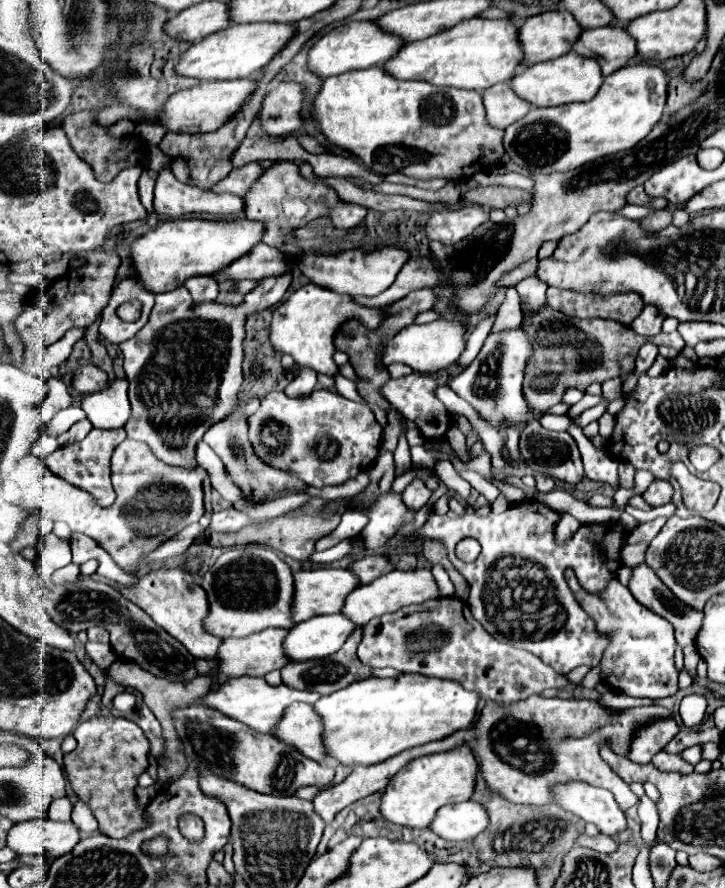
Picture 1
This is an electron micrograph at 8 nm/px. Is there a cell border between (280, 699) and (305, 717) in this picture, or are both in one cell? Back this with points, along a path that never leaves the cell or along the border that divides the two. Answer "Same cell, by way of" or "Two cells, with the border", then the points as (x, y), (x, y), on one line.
Two cells, with the border (270, 732), (271, 728), (275, 726), (275, 724), (280, 720), (280, 717), (282, 717), (283, 712), (292, 703), (304, 702), (309, 703), (313, 706)

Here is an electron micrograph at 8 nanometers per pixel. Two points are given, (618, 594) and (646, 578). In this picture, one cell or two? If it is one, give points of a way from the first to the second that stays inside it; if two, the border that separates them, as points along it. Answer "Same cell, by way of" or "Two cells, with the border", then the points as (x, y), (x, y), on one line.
Two cells, with the border (628, 586), (633, 598), (636, 598), (636, 601), (640, 602), (641, 606), (646, 606), (649, 610), (655, 611), (661, 616)

